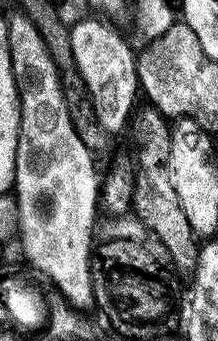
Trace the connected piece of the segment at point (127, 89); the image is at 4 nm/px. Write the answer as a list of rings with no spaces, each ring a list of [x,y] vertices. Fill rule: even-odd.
[[[87,18],[84,22],[70,27],[73,60],[85,80],[101,128],[107,131],[108,135],[115,136],[126,122],[128,125],[132,121],[133,111],[136,109],[135,94],[140,93],[135,67],[137,54],[130,41],[127,43],[113,27],[106,26],[111,24],[95,18]]]

